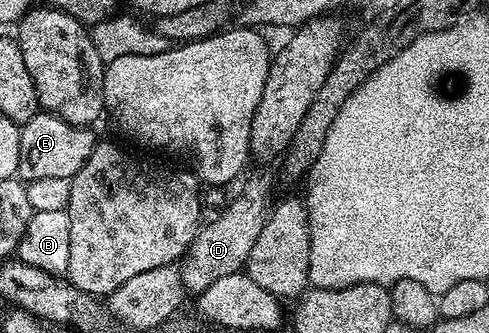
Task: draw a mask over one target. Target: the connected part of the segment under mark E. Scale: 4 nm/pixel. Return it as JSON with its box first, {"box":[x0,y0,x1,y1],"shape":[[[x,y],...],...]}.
{"box":[16,113,99,183],"shape":[[[37,113],[34,118],[27,120],[21,126],[16,177],[26,183],[53,178],[72,180],[79,172],[79,168],[87,164],[91,152],[97,146],[99,138],[98,135],[93,135],[93,132],[87,126],[67,124],[67,120],[54,114]]]}

